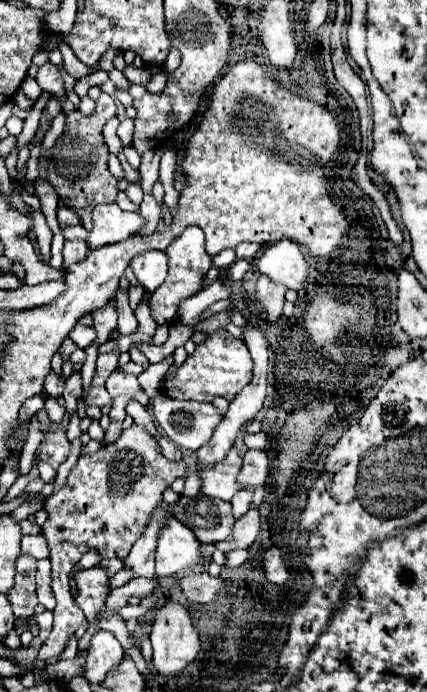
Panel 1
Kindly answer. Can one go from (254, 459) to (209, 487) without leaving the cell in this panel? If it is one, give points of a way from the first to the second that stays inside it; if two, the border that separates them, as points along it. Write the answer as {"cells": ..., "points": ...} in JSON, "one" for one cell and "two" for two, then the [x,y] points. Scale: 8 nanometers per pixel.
{"cells":"two","points":[[240,489],[240,482],[238,481],[238,479],[243,467],[243,455]]}

